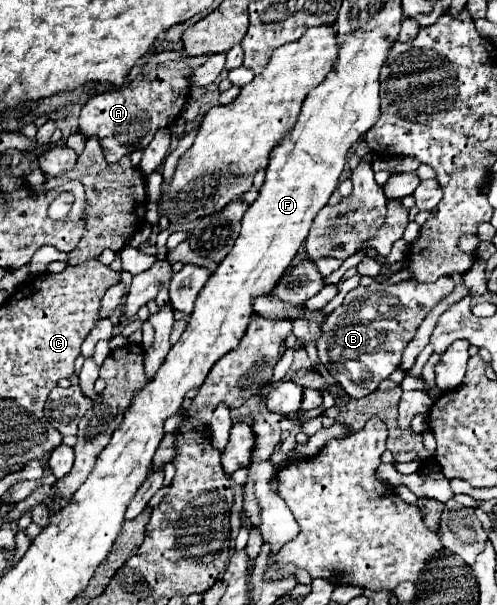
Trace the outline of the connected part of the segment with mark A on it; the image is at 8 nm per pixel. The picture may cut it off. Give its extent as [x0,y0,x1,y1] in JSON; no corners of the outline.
[80,50,206,162]

